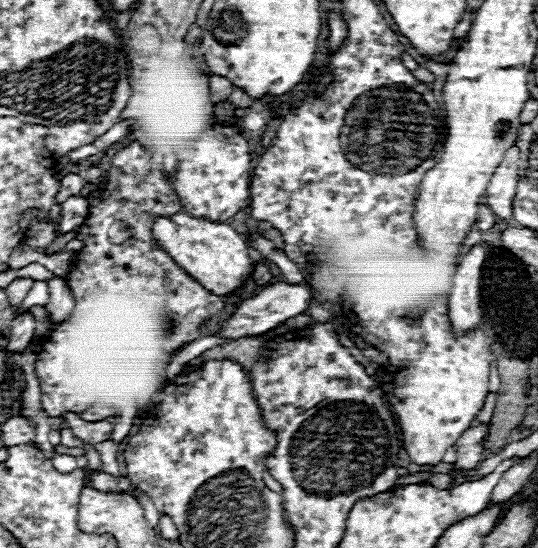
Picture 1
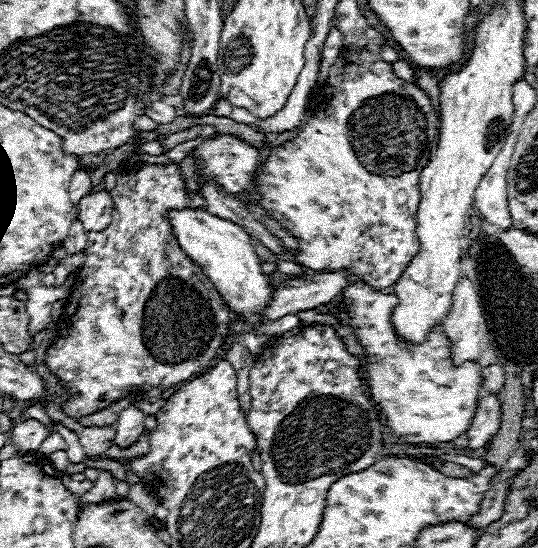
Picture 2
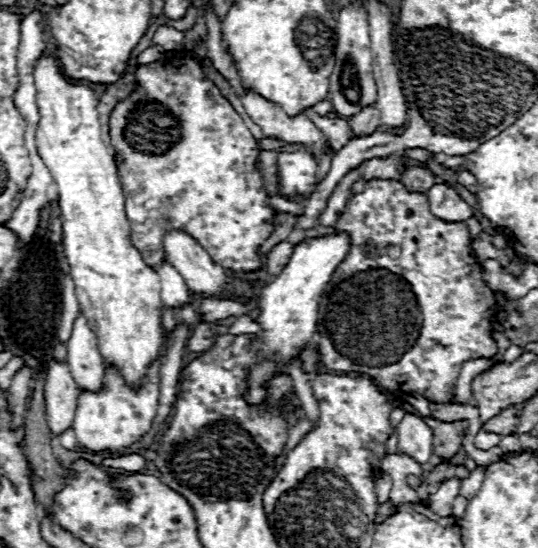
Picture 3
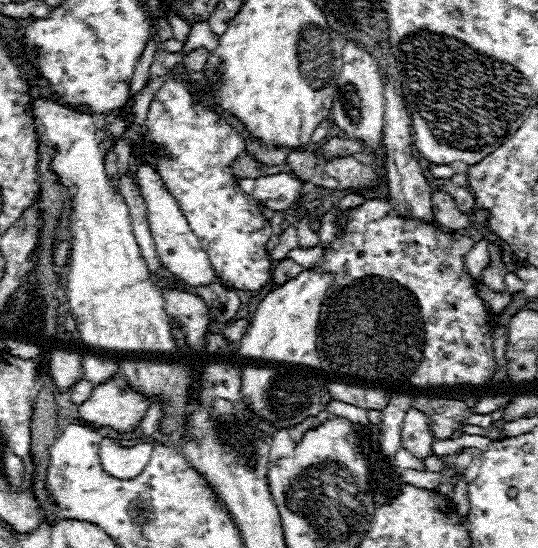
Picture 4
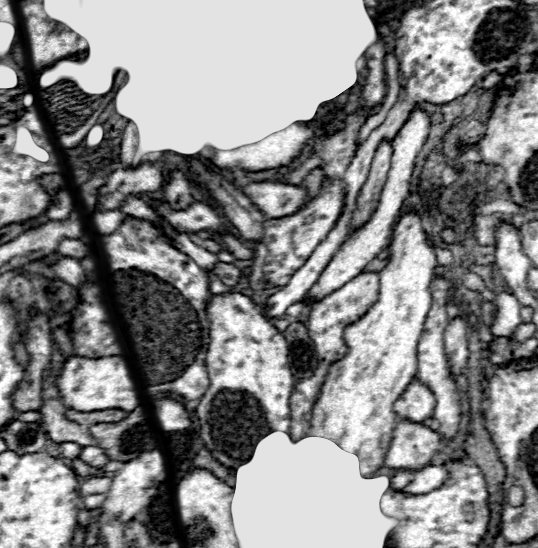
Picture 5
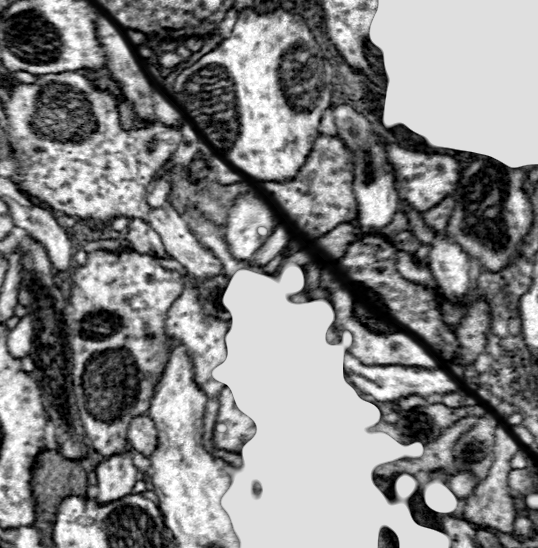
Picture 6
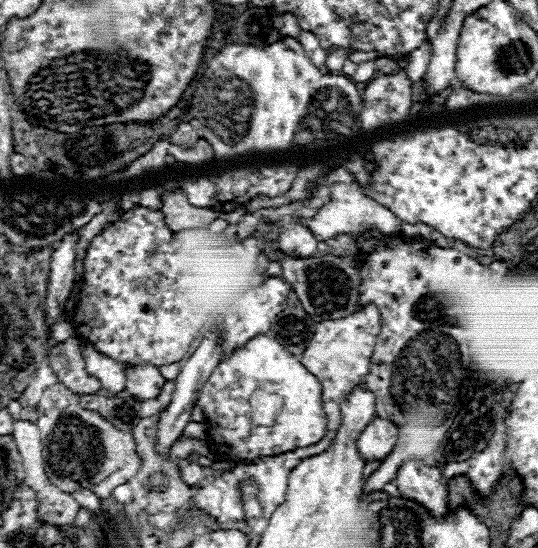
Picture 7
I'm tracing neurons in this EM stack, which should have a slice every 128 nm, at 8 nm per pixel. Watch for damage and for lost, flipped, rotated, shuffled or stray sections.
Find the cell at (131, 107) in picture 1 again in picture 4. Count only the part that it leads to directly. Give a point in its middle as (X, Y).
(335, 148)

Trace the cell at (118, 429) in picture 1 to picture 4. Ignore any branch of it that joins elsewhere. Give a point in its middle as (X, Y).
(416, 435)

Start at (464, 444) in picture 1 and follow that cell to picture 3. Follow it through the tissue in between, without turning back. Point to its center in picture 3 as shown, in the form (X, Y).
(61, 391)

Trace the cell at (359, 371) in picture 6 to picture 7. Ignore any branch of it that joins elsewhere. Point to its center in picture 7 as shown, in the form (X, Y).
(145, 382)

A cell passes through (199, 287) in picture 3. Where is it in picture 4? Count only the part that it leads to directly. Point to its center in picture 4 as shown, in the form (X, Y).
(178, 248)

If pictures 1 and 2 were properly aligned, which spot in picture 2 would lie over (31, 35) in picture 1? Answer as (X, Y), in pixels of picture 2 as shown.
(18, 20)

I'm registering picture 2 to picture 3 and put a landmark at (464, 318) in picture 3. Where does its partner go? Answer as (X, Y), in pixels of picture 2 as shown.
(85, 325)

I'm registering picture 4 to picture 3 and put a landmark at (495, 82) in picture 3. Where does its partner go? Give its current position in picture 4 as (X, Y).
(494, 92)

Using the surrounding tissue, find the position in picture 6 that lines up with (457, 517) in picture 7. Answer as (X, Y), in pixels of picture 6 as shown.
(85, 525)

